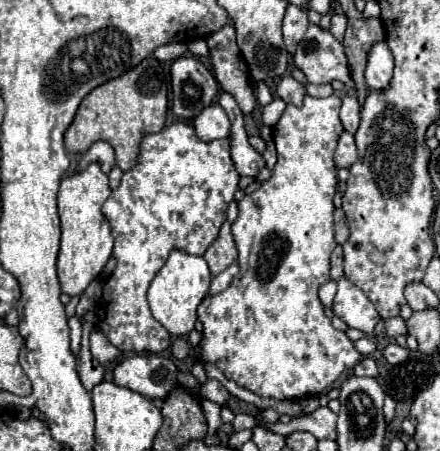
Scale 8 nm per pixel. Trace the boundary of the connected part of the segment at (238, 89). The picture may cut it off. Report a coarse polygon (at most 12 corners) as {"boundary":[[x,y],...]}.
{"boundary":[[233,25],[205,41],[215,79],[235,97],[243,113],[255,107],[245,61]]}

